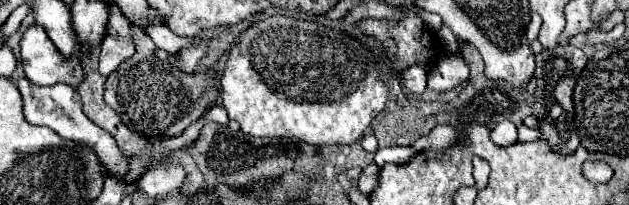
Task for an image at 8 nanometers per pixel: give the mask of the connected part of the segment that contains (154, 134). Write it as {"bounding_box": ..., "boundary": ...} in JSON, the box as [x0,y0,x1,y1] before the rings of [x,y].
{"bounding_box":[105,42,215,142],"boundary":[[[143,42],[137,46],[137,52],[133,54],[133,58],[125,60],[113,74],[109,74],[109,78],[105,82],[107,106],[111,106],[117,112],[117,116],[129,130],[137,132],[139,136],[147,138],[149,142],[159,142],[165,136],[171,138],[171,136],[183,134],[189,124],[193,124],[201,118],[201,114],[213,100],[215,100],[215,82],[211,80],[211,72],[191,74],[191,76],[183,74],[177,68],[169,66],[167,62],[161,62],[151,50],[147,50],[147,46],[143,46]]]}

